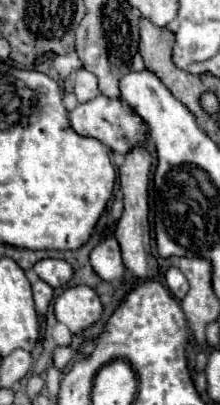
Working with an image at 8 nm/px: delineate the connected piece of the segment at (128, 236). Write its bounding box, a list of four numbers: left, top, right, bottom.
[115,148,159,280]

